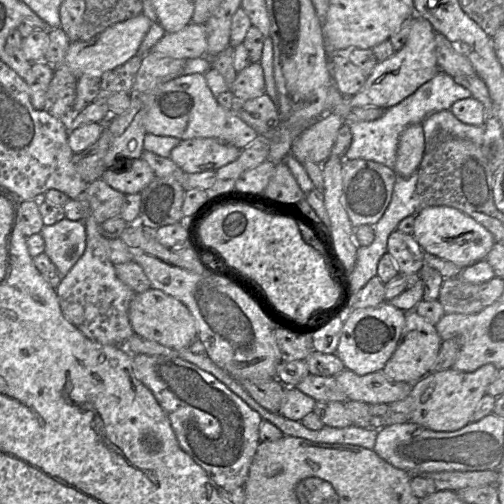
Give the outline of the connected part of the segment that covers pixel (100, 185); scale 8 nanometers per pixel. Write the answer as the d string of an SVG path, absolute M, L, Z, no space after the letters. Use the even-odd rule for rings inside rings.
M101 178L89 183L86 200L93 218L98 224L119 216L125 194L110 187Z

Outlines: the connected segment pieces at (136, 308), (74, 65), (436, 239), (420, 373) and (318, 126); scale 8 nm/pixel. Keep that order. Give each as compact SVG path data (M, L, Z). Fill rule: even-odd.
M149 288L135 294L129 306L129 320L135 334L174 350L189 348L197 338L196 322L189 309L175 297L158 289Z
M144 14L116 23L90 41L70 42L62 64L78 77L100 79L102 75L134 57L153 22Z
M431 206L416 213L412 235L423 251L465 268L484 260L496 243L493 235L473 218L448 206Z
M415 310L404 312L406 312L406 318L400 341L382 372L394 381L413 384L431 372L443 340L440 338L435 326Z
M324 114L293 141L290 154L300 163L323 164L331 155L338 130L344 123L344 118L337 114Z

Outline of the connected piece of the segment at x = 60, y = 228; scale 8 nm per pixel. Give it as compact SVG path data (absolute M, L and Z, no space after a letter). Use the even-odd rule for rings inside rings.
M64 218L53 225L43 225L40 234L45 242L44 253L64 277L85 251L86 230L83 221Z

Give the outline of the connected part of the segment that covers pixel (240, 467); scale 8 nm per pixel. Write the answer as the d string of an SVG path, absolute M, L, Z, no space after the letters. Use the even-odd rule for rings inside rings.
M136 354L133 355L133 370L166 412L180 448L205 470L217 487L243 487L260 442L261 416L212 374L179 357Z

